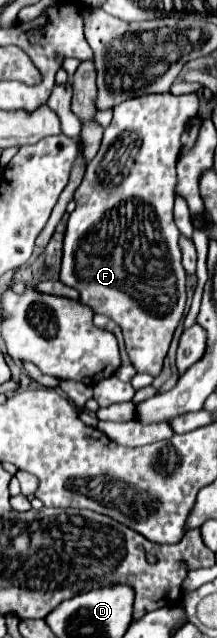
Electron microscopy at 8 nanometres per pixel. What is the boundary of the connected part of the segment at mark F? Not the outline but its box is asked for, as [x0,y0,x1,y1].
[59,93,199,377]

